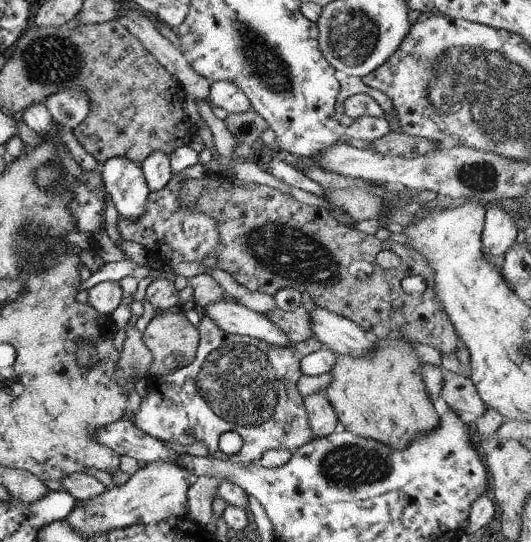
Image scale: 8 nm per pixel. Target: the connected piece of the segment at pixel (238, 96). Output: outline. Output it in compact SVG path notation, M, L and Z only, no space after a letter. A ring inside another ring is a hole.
M219 80L210 84L208 89L210 104L224 109L227 114L243 113L250 108L245 94L230 81Z

